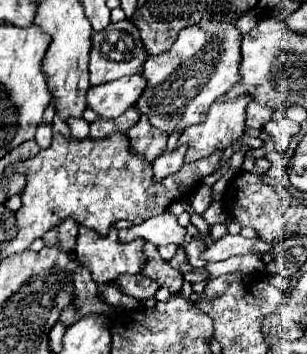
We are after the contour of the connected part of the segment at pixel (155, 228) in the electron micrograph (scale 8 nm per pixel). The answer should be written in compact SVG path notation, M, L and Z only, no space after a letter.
M160 213L156 217L146 219L140 225L132 225L128 229L118 231L118 239L122 243L130 243L130 241L136 241L136 239L146 239L156 247L168 245L168 243L182 245L184 235L186 235L186 229L178 225L176 215L172 215L172 213Z

